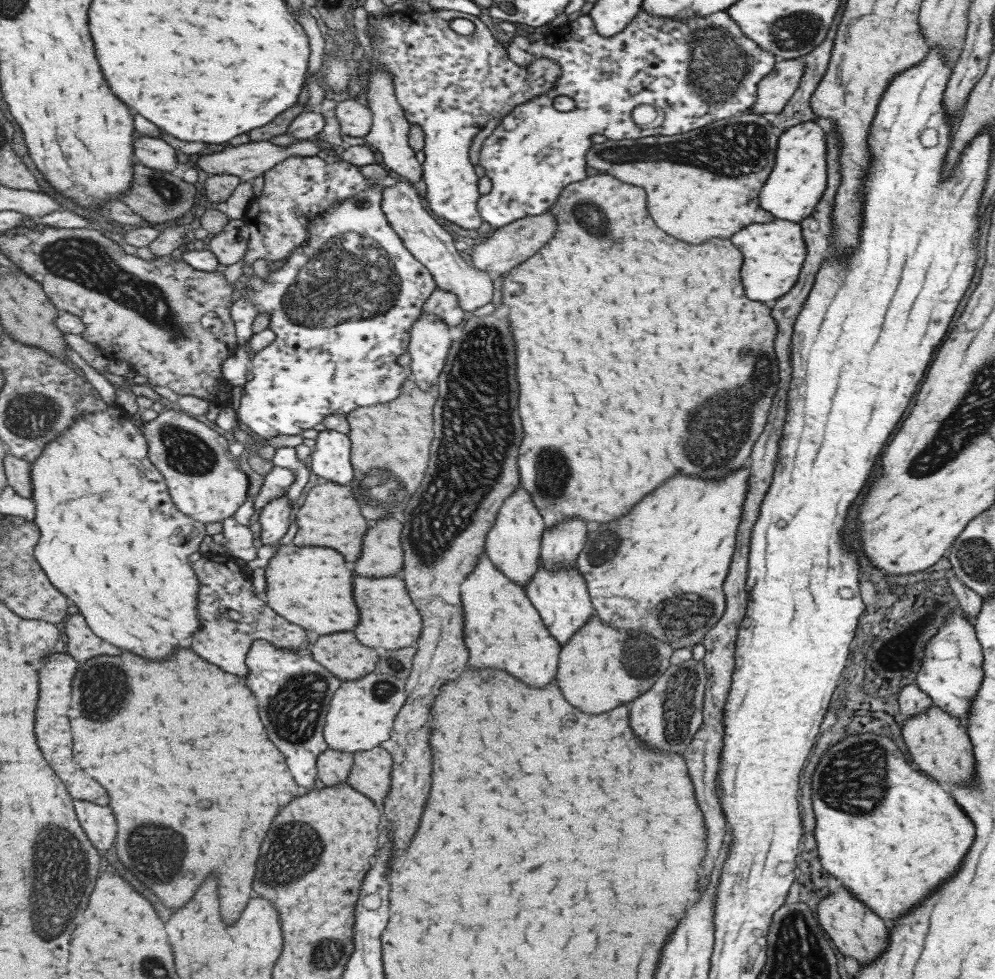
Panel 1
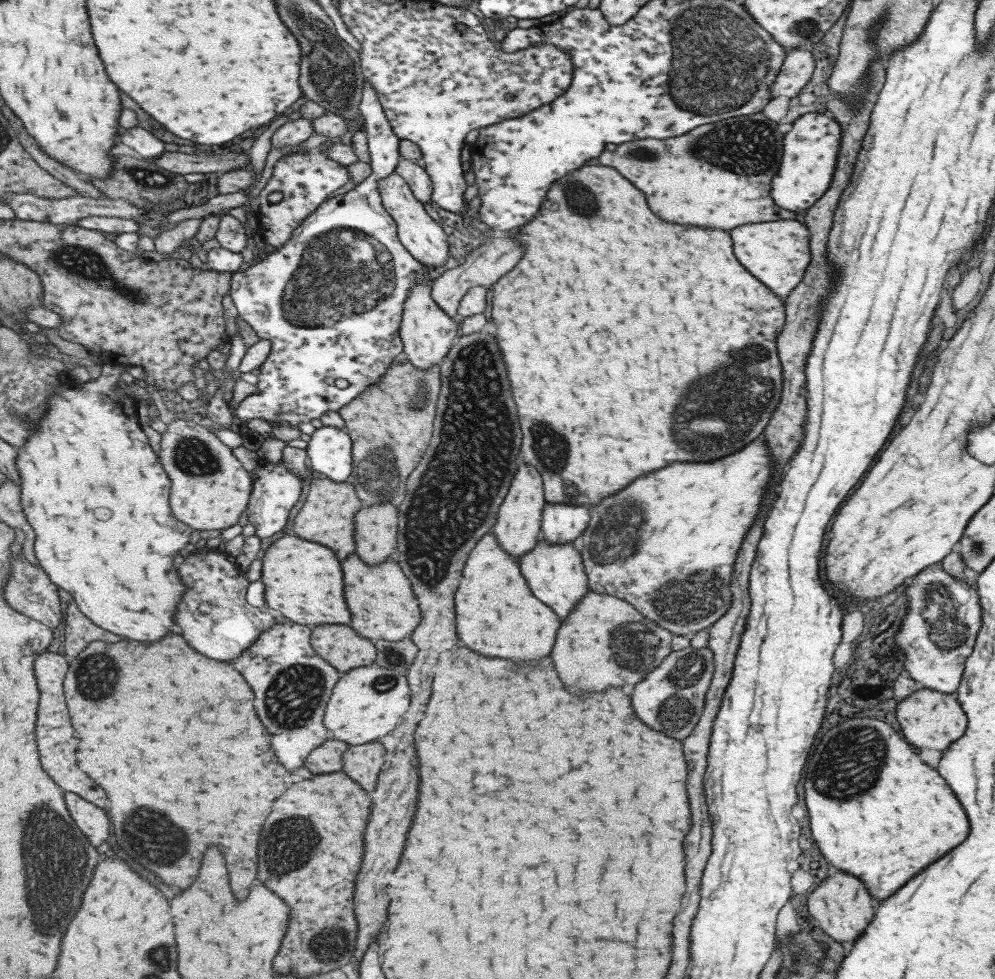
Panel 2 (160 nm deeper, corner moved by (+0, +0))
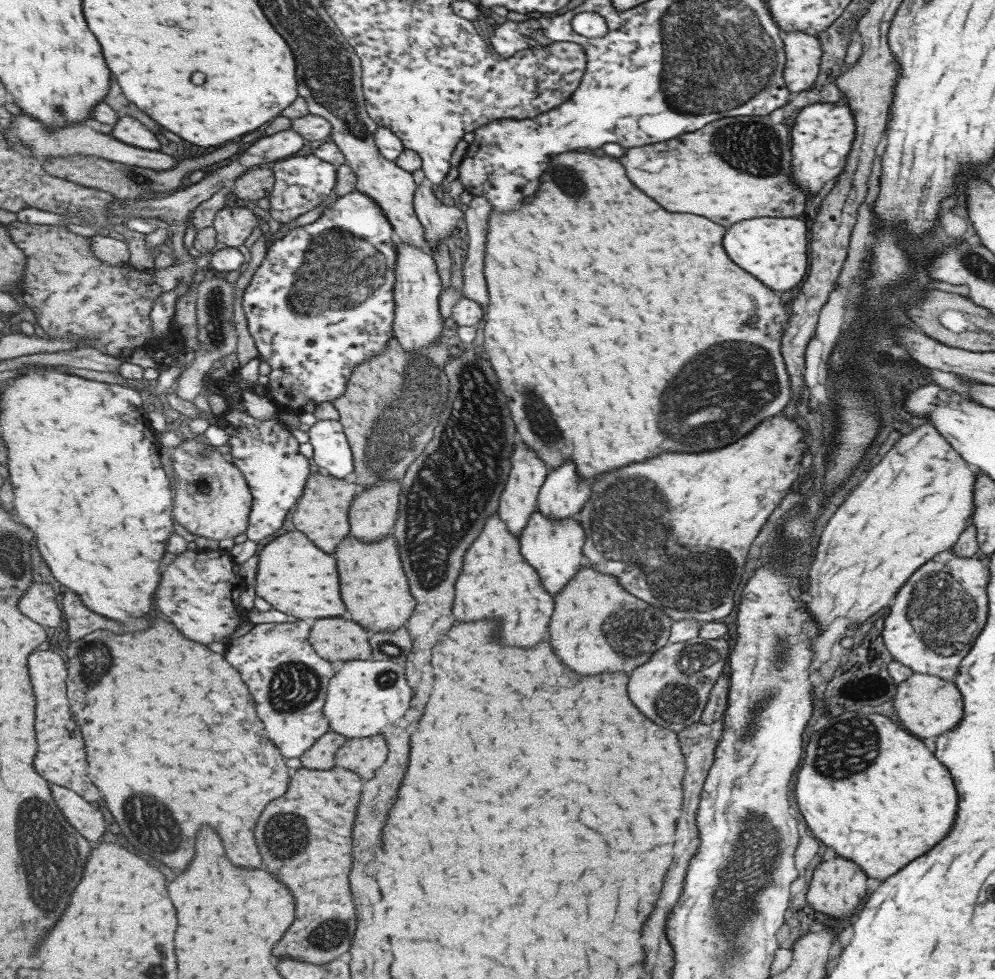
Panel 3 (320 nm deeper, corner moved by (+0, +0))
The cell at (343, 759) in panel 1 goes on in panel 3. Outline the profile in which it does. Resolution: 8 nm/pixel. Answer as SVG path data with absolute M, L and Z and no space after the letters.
M330 730L301 758L300 764L311 770L329 770L336 764L336 752L348 741L345 735Z

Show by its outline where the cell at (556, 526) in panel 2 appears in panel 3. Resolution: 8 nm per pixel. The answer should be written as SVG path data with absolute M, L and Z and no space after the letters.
M569 460L558 467L549 468L536 497L536 508L550 519L577 518L579 509L589 497L590 486L587 485L583 479L577 476L575 468Z

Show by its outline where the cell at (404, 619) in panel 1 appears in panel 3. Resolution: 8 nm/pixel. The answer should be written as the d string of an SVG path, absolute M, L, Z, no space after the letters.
M394 534L375 544L363 544L359 538L347 538L335 554L341 572L341 590L351 618L375 632L395 632L407 624L417 600L409 590L409 580L403 570L400 544Z

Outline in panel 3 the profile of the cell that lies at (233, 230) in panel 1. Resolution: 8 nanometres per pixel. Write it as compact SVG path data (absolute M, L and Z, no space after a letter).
M241 206L225 207L216 214L213 226L217 229L218 242L221 246L239 248L241 244L245 244L245 240L259 226L259 217L251 208Z

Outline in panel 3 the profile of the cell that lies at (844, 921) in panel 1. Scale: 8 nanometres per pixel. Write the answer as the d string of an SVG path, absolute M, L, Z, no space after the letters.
M835 856L831 860L825 860L815 866L809 886L806 888L805 901L811 910L825 914L829 918L839 921L850 916L853 918L854 911L862 906L863 900L868 894L868 891L865 890L866 880L867 876L863 874L863 870L860 870L859 866Z

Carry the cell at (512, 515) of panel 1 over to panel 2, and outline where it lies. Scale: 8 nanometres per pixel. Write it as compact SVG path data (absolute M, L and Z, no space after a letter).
M521 464L511 480L511 492L507 492L507 500L503 500L503 504L499 506L499 520L495 522L493 534L502 549L514 556L517 562L541 538L541 513L546 503L542 486L539 472L527 464Z

